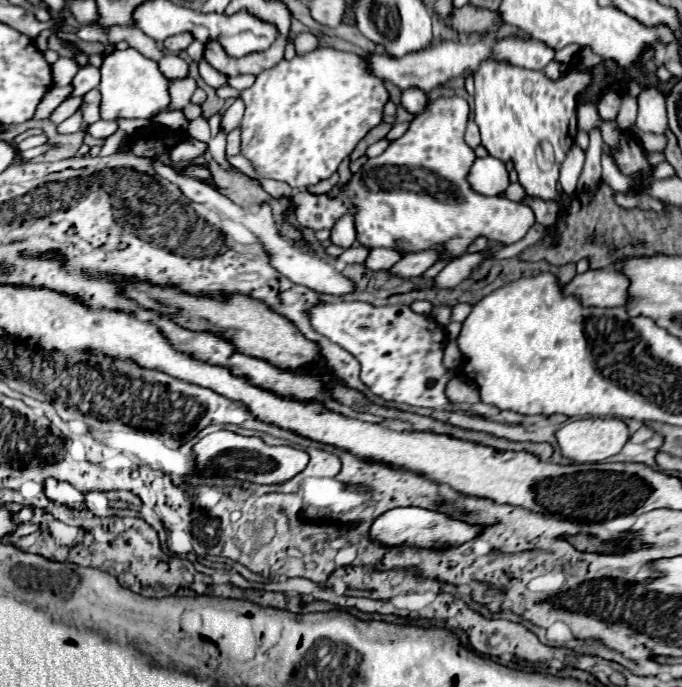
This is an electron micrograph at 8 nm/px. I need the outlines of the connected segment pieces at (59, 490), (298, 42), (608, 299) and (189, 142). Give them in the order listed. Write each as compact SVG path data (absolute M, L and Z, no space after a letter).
M52 477L44 481L44 493L50 501L58 501L58 503L64 503L70 507L76 507L78 503L84 501L84 497L70 483L64 483L64 481L58 481Z
M300 33L300 35L294 39L294 45L296 45L296 53L302 55L302 53L314 51L314 49L318 47L318 37L312 35L312 33Z
M614 269L576 275L566 287L566 295L576 295L588 307L624 307L628 303L628 277Z
M186 137L186 141L178 143L174 149L172 149L172 161L178 163L178 161L188 161L188 159L194 159L198 155L202 155L206 151L206 143L200 143L192 137Z

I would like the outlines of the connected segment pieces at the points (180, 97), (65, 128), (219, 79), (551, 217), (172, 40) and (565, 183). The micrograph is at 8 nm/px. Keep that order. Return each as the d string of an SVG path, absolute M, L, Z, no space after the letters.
M186 77L182 81L174 81L170 85L170 105L168 105L168 111L184 109L190 103L194 91L196 91L196 81L192 77Z
M78 109L72 117L68 117L66 121L62 121L60 125L58 125L58 133L64 133L64 135L68 135L68 133L76 133L76 131L80 131L82 129L82 111Z
M202 61L202 77L206 77L206 83L208 83L208 85L212 85L214 89L226 83L226 77L224 77L224 75L220 75L216 69L206 67L206 65L204 65L204 61Z
M526 195L526 197L522 199L522 203L528 205L528 207L534 211L536 221L538 221L540 225L552 227L552 225L556 223L558 211L560 211L560 207L558 207L556 201L544 201L544 199L536 199L536 197L528 197L528 195Z
M178 33L178 35L168 37L168 39L164 41L164 47L166 47L168 51L178 53L178 51L182 51L182 49L188 49L188 45L190 45L192 41L194 41L192 35L188 35L188 33Z
M574 145L568 153L568 157L564 159L562 169L560 169L560 185L562 185L564 193L574 195L582 167L584 167L584 159L586 159L586 153L578 145Z

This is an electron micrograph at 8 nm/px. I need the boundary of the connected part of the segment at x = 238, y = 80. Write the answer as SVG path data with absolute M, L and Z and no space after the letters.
M238 75L238 77L230 77L228 83L230 83L234 89L242 91L242 89L248 89L248 87L254 83L254 75Z

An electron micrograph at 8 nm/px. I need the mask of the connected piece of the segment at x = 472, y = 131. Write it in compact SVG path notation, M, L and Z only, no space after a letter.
M474 121L468 123L468 129L466 129L466 143L468 143L472 149L476 149L476 147L480 145L480 131L478 131L478 127L476 127Z

